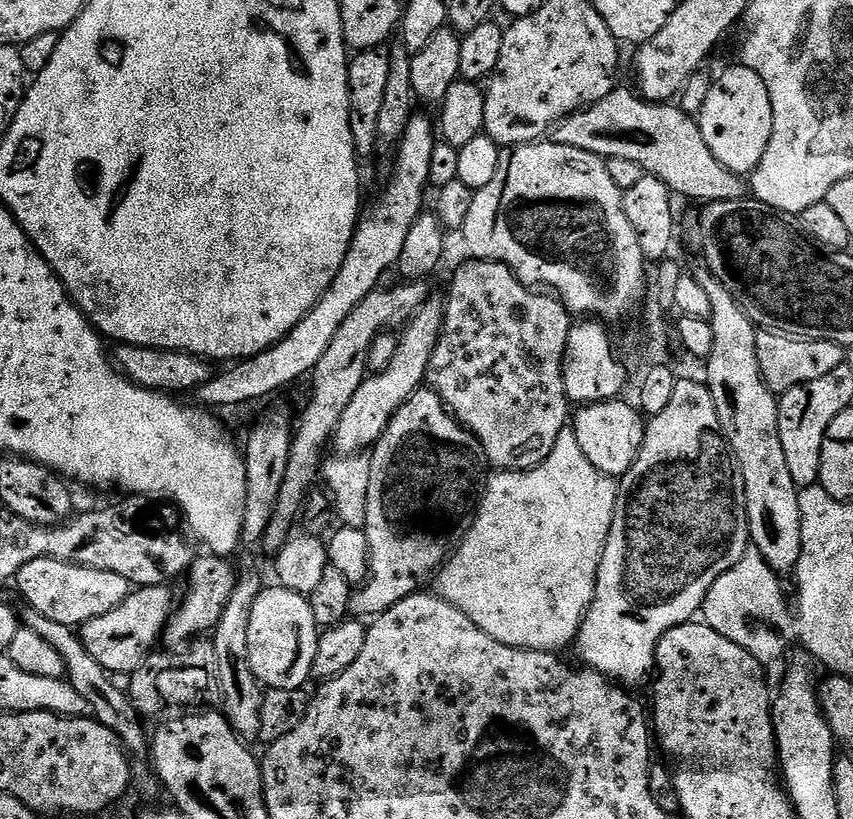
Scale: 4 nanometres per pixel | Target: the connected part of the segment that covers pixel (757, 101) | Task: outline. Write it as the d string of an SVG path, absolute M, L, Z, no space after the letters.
M733 63L733 68L728 68L712 84L712 89L704 96L700 104L700 136L706 142L710 154L726 168L728 172L735 174L750 174L760 164L762 154L766 154L766 146L770 142L772 133L772 107L770 106L770 94L766 90L766 84L754 70L745 68L743 64Z

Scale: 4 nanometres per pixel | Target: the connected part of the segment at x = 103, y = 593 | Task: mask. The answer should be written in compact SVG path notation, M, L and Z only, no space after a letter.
M40 557L26 563L26 566L16 572L15 584L31 611L42 614L42 618L50 618L50 622L58 622L73 630L90 622L90 618L102 618L102 614L110 614L110 610L124 601L130 591L126 578L98 569L66 564L52 557Z

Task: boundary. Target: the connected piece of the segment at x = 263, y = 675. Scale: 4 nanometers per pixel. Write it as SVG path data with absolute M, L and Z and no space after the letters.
M265 587L254 602L254 610L250 610L250 630L246 630L252 677L257 684L273 692L303 689L312 675L317 639L318 625L308 605L308 596L289 588Z

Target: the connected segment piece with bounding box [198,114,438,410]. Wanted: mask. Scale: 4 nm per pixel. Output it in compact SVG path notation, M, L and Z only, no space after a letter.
M420 114L413 115L406 126L399 144L394 149L396 161L392 164L392 173L388 176L388 185L384 188L380 200L363 209L357 223L356 232L352 235L352 244L348 248L342 266L334 278L334 282L322 294L322 298L286 334L273 348L268 348L262 354L250 360L233 363L224 373L213 374L206 386L198 389L199 403L205 409L236 408L239 404L252 404L255 400L264 400L275 392L291 386L295 380L311 377L314 366L318 366L322 354L330 346L334 333L346 322L350 310L362 302L372 292L377 291L380 279L387 268L395 269L400 262L402 246L406 246L406 234L410 234L410 226L425 211L424 188L429 187L430 154L434 154L434 146L438 143L434 124Z

